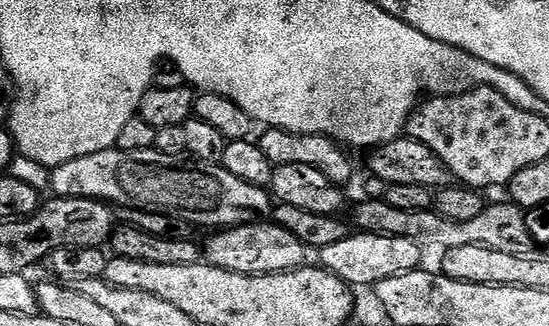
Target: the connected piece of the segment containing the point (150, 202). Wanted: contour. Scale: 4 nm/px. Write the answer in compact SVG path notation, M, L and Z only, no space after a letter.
M119 148L104 149L95 155L71 159L52 170L52 192L58 197L93 197L96 201L112 203L117 207L138 209L148 213L162 213L188 221L190 226L206 225L209 231L230 229L232 225L261 223L271 213L271 193L268 188L243 183L222 165L209 165L196 159L178 159L163 155L156 149L123 151Z

